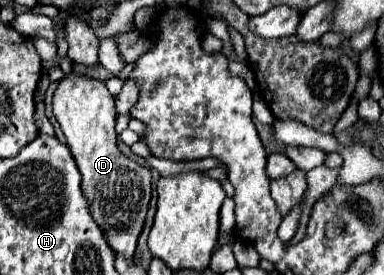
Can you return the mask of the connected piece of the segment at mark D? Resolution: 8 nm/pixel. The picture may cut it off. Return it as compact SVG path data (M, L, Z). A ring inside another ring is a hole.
M70 72L60 80L52 104L54 116L82 174L82 192L90 202L94 220L104 230L112 250L116 254L132 258L136 250L136 240L144 226L152 192L152 178L146 166L138 166L134 160L126 158L116 146L116 110L106 82L86 74Z

